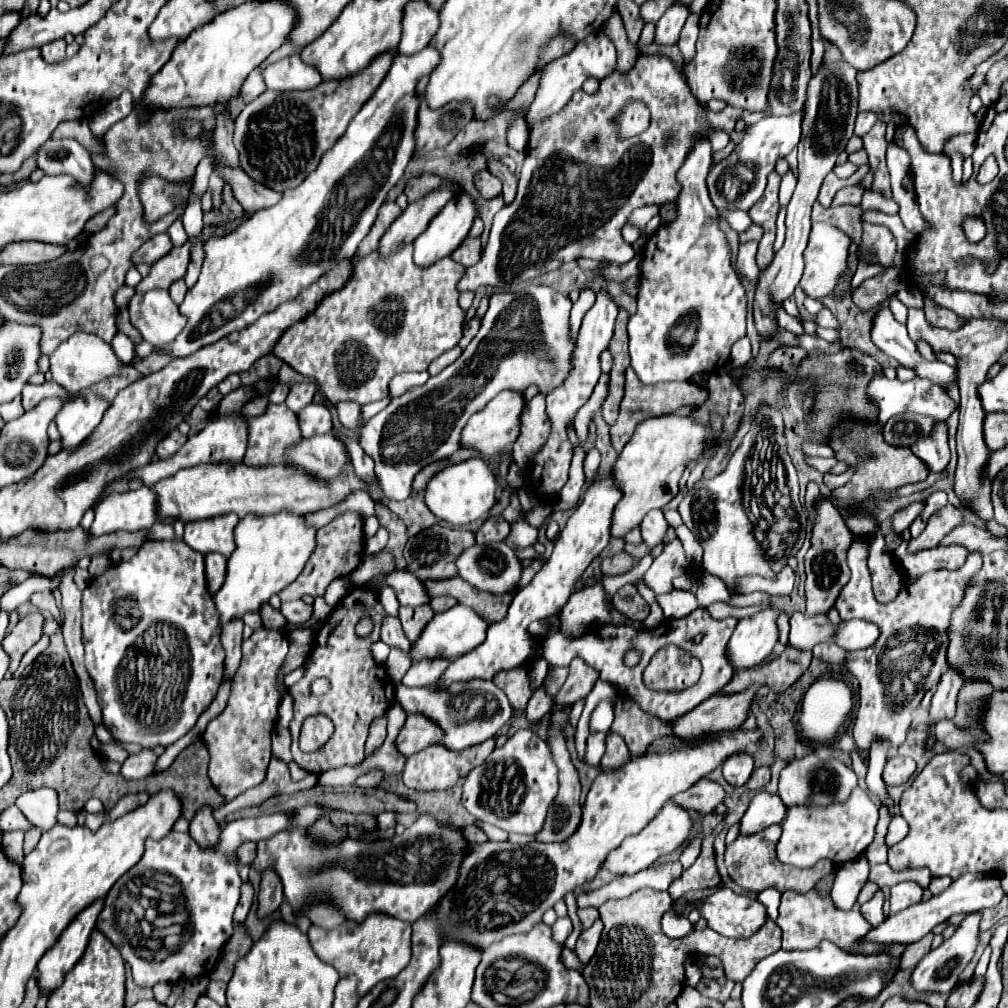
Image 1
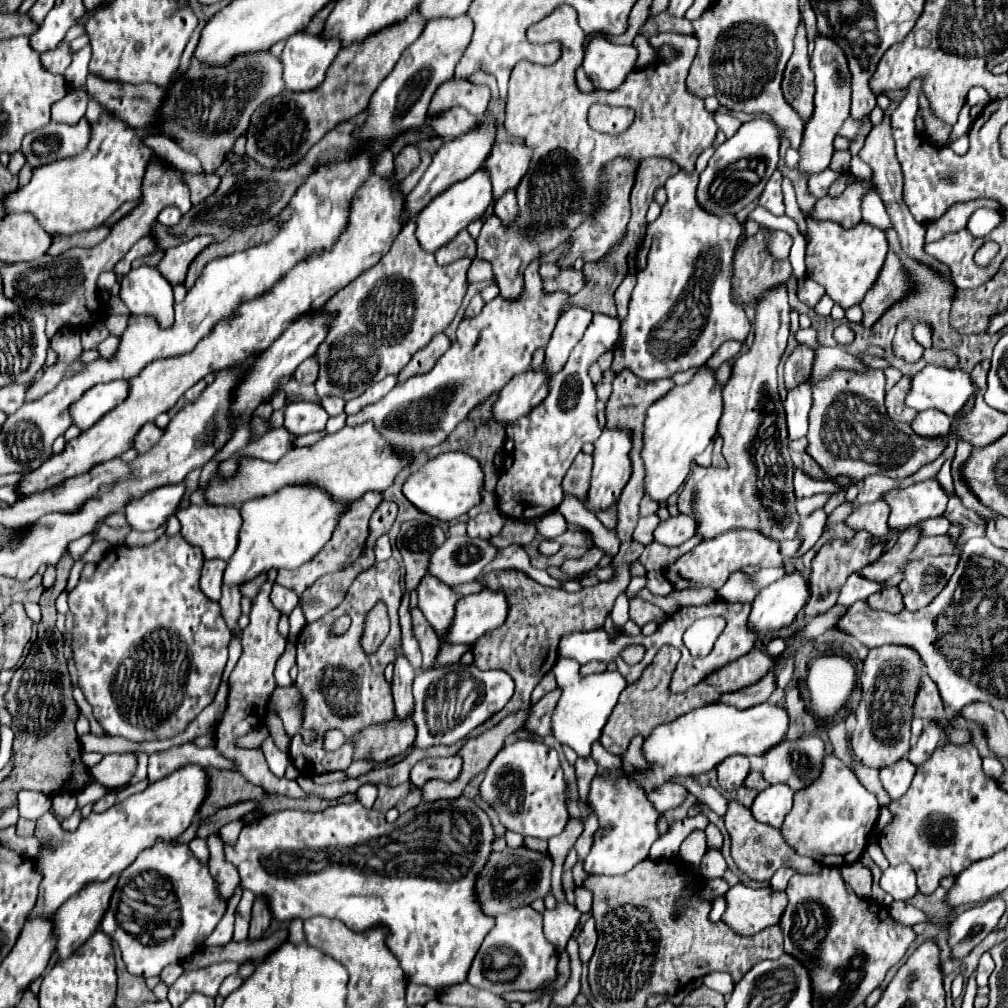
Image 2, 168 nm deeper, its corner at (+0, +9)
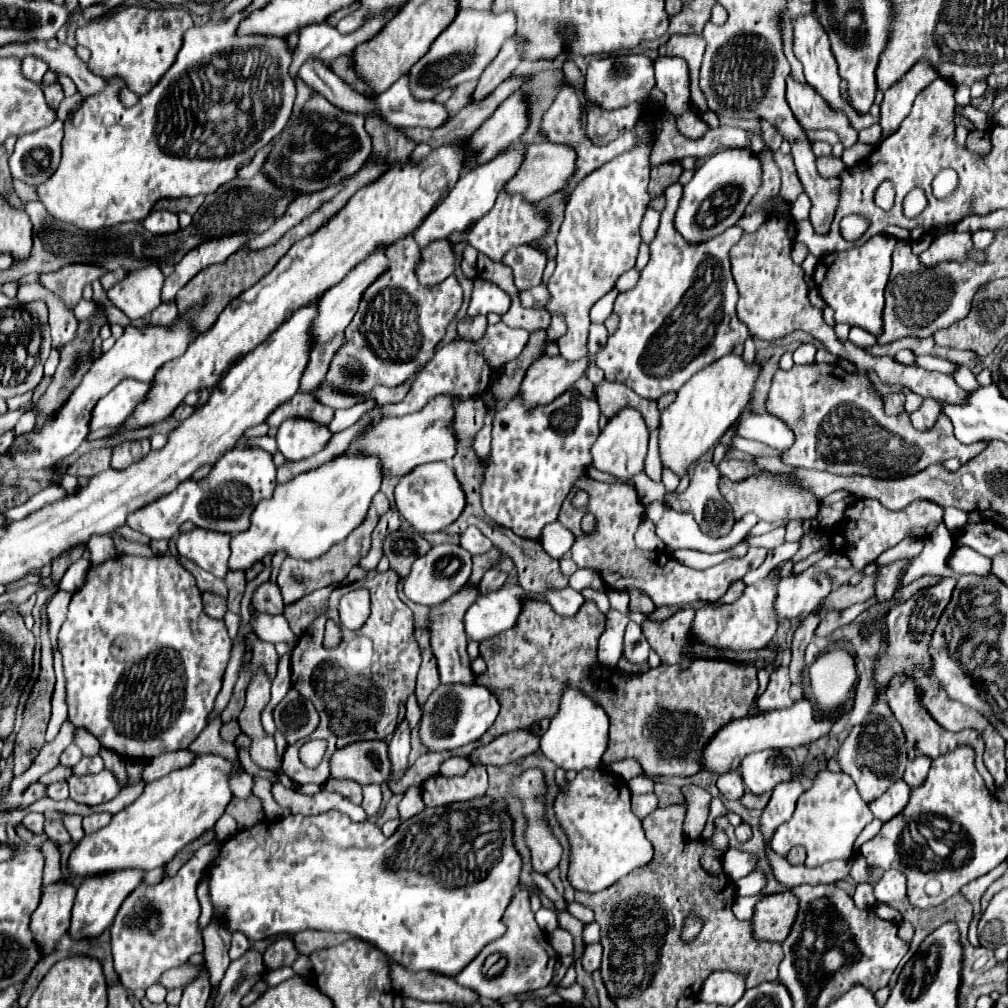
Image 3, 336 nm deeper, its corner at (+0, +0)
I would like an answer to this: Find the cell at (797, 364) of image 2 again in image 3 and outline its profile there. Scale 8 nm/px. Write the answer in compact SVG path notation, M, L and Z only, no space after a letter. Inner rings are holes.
M809 363L809 365L793 365L793 369L789 371L779 369L773 377L773 385L769 391L767 411L785 419L795 431L793 447L783 451L781 457L787 465L827 471L833 475L875 475L879 479L901 479L907 475L915 475L927 469L929 465L943 463L951 457L957 457L961 463L967 463L969 459L979 455L979 451L983 451L983 447L987 447L989 443L989 441L971 445L959 443L959 439L955 439L953 435L951 421L945 415L939 417L933 429L923 433L911 427L907 413L903 413L901 417L887 417L881 407L879 391L873 387L869 375L867 373L851 375L839 365Z

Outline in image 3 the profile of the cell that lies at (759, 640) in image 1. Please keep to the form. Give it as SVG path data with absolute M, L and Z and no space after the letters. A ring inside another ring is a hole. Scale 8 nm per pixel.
M807 569L799 575L785 575L777 585L773 611L779 619L811 613L831 593L831 579L825 571Z

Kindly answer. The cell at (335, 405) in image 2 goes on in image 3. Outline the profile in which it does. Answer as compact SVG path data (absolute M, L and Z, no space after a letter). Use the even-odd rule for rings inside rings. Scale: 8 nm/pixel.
M297 393L293 395L287 403L283 403L281 407L277 407L267 423L271 427L275 425L281 425L285 419L289 417L305 417L305 419L311 419L311 421L317 421L317 423L323 423L323 425L329 425L331 419L333 419L333 409L327 407L327 405L321 405L315 395L307 395L307 393Z

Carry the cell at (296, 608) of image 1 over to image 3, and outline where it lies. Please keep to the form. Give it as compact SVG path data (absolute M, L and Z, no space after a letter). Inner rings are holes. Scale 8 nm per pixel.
M271 581L263 583L253 595L253 605L259 613L269 613L269 615L283 613L285 603L283 603L283 597L279 595L277 583L271 583Z

